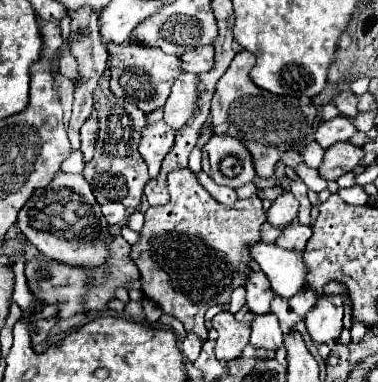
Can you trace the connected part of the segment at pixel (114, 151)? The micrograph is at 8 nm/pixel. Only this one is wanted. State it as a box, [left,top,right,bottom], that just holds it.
[83,73,151,209]

